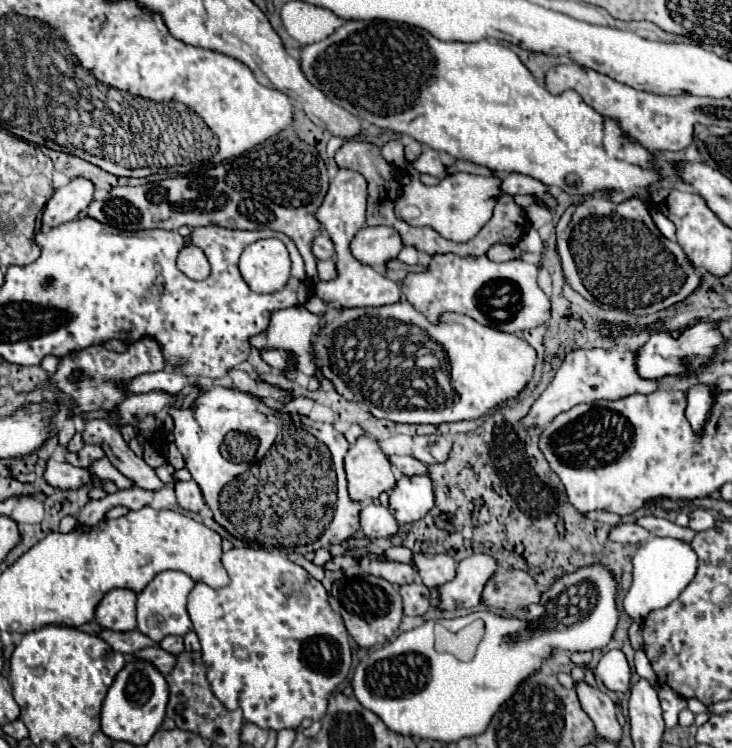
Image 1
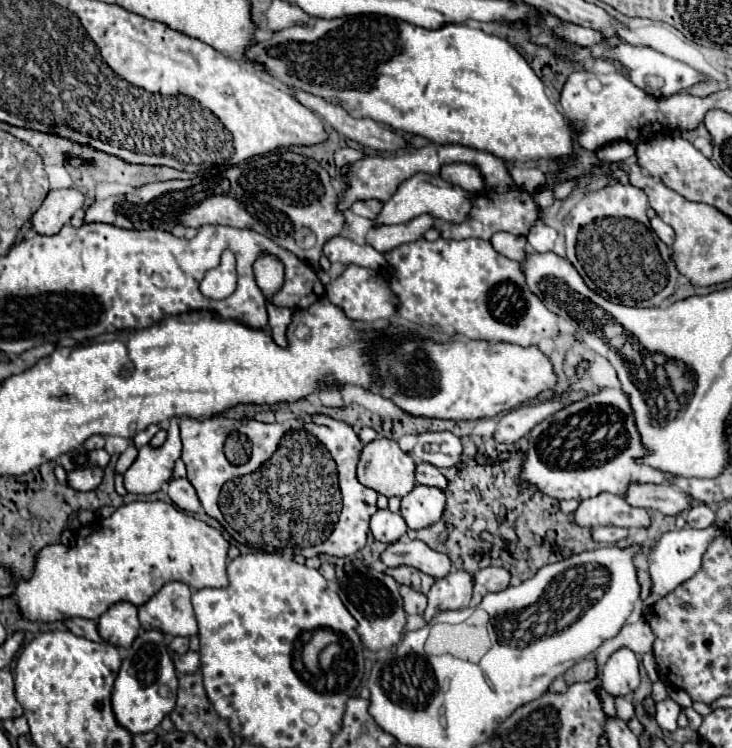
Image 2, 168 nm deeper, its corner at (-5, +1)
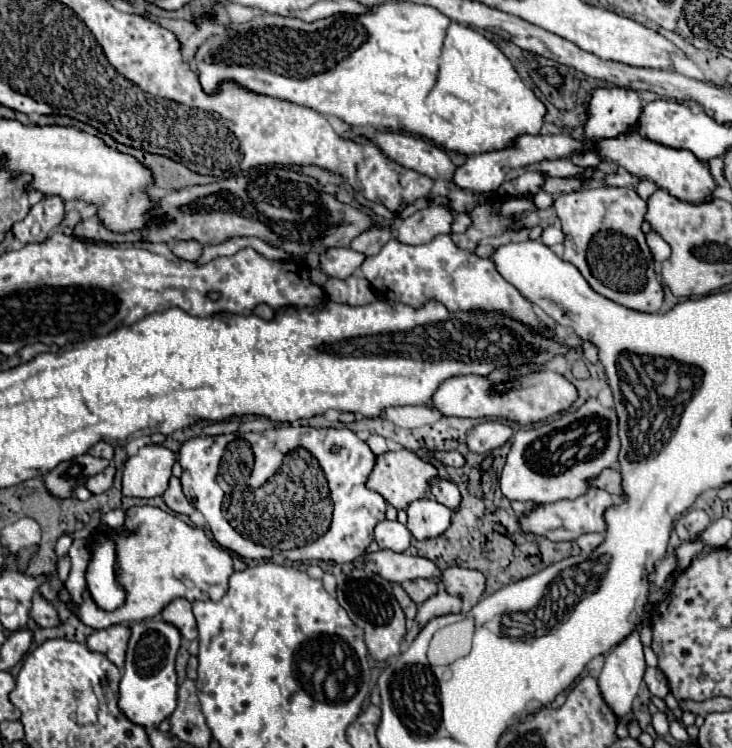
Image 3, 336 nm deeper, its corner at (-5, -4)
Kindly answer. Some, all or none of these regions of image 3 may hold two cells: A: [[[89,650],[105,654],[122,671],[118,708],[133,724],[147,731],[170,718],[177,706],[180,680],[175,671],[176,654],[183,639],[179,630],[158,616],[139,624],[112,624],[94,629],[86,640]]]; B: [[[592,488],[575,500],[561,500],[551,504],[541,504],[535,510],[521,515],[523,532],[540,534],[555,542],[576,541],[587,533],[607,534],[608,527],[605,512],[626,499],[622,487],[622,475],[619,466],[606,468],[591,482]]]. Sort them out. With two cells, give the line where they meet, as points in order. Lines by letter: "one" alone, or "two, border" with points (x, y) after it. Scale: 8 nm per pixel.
A: two, border (130, 624), (130, 636), (121, 670)
B: two, border (592, 487), (602, 488), (618, 502)

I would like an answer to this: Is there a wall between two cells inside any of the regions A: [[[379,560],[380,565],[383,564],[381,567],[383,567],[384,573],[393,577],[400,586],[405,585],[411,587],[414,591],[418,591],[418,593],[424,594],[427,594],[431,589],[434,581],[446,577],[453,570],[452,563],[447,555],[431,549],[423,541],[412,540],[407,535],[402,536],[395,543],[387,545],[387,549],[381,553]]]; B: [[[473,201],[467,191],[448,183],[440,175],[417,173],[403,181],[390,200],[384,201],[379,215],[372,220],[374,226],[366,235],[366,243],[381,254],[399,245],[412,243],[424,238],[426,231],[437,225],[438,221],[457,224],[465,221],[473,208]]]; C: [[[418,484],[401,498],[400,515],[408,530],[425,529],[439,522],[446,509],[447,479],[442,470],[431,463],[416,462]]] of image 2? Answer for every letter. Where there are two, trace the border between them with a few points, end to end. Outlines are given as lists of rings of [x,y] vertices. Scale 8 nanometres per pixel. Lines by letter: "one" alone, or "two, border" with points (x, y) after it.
A: two, border (383, 569), (402, 565), (413, 566), (429, 574), (435, 580)
B: two, border (437, 221), (430, 214), (424, 213), (397, 224), (374, 225)
C: two, border (418, 484), (436, 486), (444, 492)

